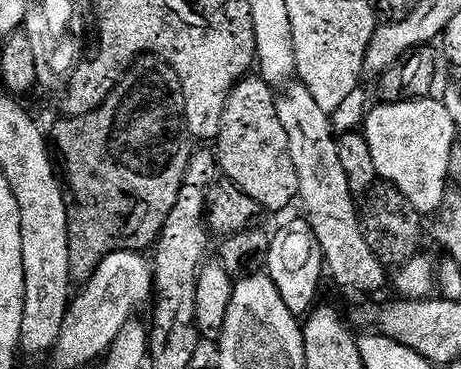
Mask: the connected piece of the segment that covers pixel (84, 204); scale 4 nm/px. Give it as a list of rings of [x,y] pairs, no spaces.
[[[145,55],[136,58],[131,67],[121,76],[111,95],[97,109],[81,117],[65,116],[63,120],[53,127],[52,133],[50,129],[50,145],[54,150],[54,161],[58,166],[58,173],[62,178],[64,187],[64,202],[66,203],[66,215],[68,216],[70,275],[73,282],[83,283],[91,279],[94,271],[98,271],[98,267],[102,263],[102,259],[106,259],[106,255],[114,255],[118,251],[140,253],[141,251],[151,250],[155,246],[156,239],[159,237],[160,232],[164,230],[166,219],[178,199],[180,189],[186,184],[186,178],[189,176],[190,168],[188,169],[188,164],[192,161],[192,145],[194,146],[194,141],[188,132],[188,123],[184,115],[182,83],[178,79],[176,72],[168,66],[168,62],[164,58],[155,55]]]

